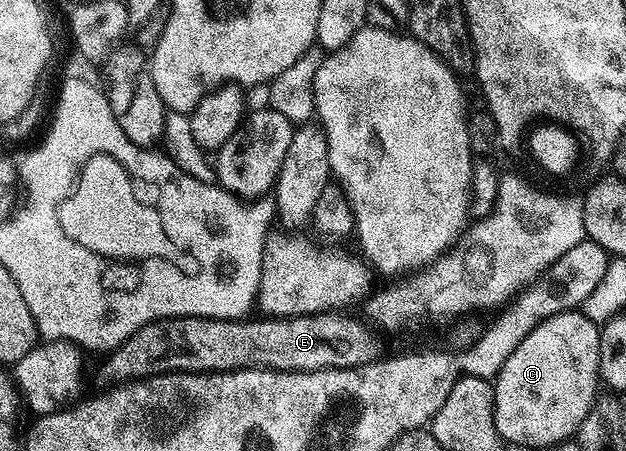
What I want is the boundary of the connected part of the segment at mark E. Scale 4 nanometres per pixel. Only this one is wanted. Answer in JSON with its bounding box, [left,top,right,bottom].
[96,311,381,386]

